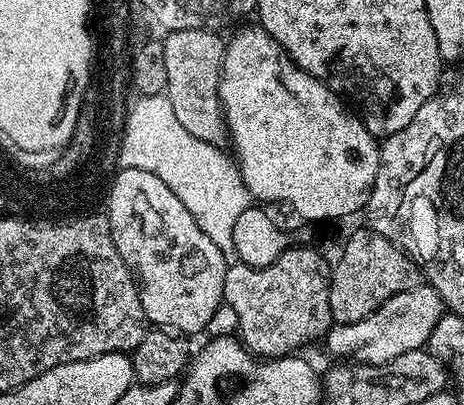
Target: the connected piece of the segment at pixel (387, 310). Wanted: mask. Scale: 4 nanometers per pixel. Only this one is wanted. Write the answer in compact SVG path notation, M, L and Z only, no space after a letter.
M416 288L392 296L358 323L350 325L333 324L326 334L328 349L336 359L349 359L355 364L382 365L398 355L421 348L427 344L431 333L426 327L416 325Z

